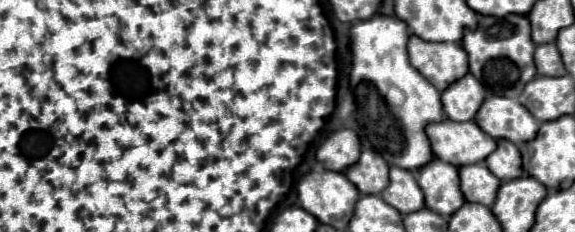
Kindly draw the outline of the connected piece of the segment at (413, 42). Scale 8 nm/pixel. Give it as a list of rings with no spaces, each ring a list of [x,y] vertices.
[[[412,35],[408,39],[408,57],[438,91],[468,73],[468,55],[460,43],[428,43]]]

